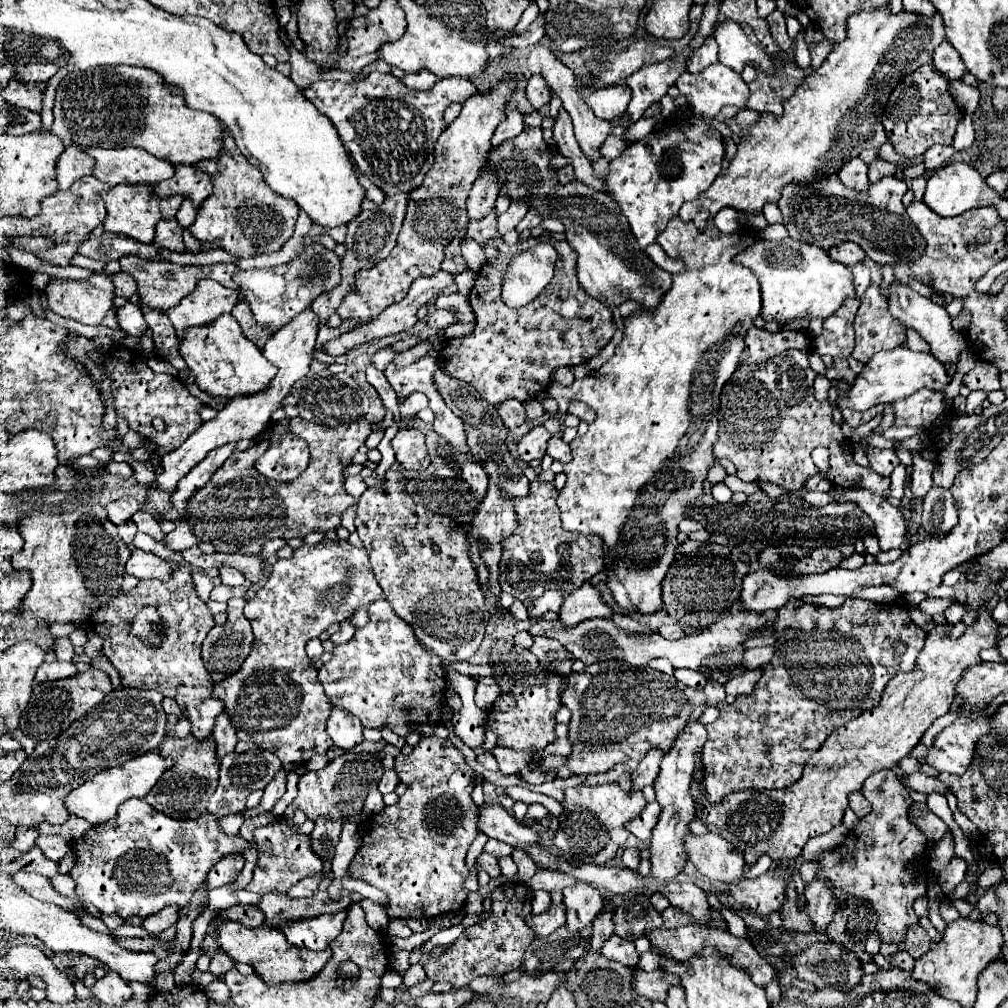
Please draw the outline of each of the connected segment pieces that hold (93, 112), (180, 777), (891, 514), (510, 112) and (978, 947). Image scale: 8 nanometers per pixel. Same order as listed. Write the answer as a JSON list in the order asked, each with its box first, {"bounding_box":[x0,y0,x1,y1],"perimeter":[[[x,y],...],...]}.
[{"bounding_box":[50,67,222,165],"perimeter":[[[98,67],[88,71],[70,71],[58,91],[56,91],[56,103],[54,103],[54,125],[50,129],[56,137],[62,141],[70,141],[74,145],[82,147],[140,147],[148,153],[154,153],[154,157],[162,157],[170,163],[188,163],[194,165],[202,159],[216,159],[220,153],[220,133],[222,123],[204,111],[192,111],[184,105],[182,93],[168,85],[158,73],[144,67]]]},{"bounding_box":[146,735,218,819],"perimeter":[[[166,735],[160,753],[164,757],[174,757],[176,765],[170,767],[162,777],[158,779],[156,787],[146,795],[146,803],[152,805],[156,811],[170,815],[174,819],[194,819],[200,813],[206,811],[208,799],[212,797],[216,785],[218,785],[218,753],[212,737],[206,737],[206,741],[196,741],[192,735],[184,739],[176,739],[172,735]]]},{"bounding_box":[838,489,908,549],"perimeter":[[[848,489],[838,497],[840,501],[854,501],[862,511],[870,515],[876,525],[876,537],[880,541],[880,549],[896,549],[906,541],[908,521],[904,519],[898,507],[892,507],[886,497],[874,495],[868,489]]]},{"bounding_box":[492,101,524,145],"perimeter":[[[510,101],[506,105],[506,119],[496,127],[494,137],[492,137],[492,145],[502,145],[508,139],[514,139],[516,135],[520,135],[524,131],[524,113],[518,109],[516,101]]]},{"bounding_box":[914,917,1002,1007],"perimeter":[[[960,917],[946,925],[942,939],[924,953],[914,965],[914,977],[922,979],[948,997],[958,1001],[962,1007],[972,1007],[976,1001],[976,979],[978,973],[994,961],[1002,951],[1002,929],[998,925],[986,925],[982,921],[974,921],[970,917]]]}]

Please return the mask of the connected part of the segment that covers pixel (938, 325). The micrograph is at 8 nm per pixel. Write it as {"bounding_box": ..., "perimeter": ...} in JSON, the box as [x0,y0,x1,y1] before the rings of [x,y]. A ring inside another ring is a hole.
{"bounding_box":[888,281,966,365],"perimeter":[[[894,281],[894,285],[890,285],[890,297],[888,297],[888,311],[894,319],[898,319],[904,327],[910,327],[914,331],[920,333],[922,339],[926,339],[934,351],[934,357],[938,357],[940,363],[948,365],[948,363],[956,363],[960,351],[966,349],[966,339],[952,329],[950,325],[950,315],[946,313],[944,307],[936,305],[934,301],[930,301],[928,297],[912,291],[908,285]]]}

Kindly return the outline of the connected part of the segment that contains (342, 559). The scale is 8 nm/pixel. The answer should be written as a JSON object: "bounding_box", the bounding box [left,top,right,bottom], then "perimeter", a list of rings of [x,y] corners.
{"bounding_box":[212,537,384,771],"perimeter":[[[324,537],[314,547],[302,545],[290,559],[278,559],[264,587],[260,587],[254,599],[244,607],[244,615],[252,623],[254,631],[252,651],[242,667],[224,681],[218,681],[212,691],[214,697],[224,701],[224,709],[230,713],[238,739],[252,741],[262,749],[276,753],[286,771],[292,771],[296,765],[304,765],[312,755],[326,755],[332,745],[332,739],[326,733],[326,719],[332,705],[318,681],[316,667],[306,655],[306,643],[320,637],[320,633],[324,633],[330,625],[350,619],[356,609],[368,607],[378,599],[384,599],[384,593],[372,573],[366,549],[358,549],[346,539]]]}

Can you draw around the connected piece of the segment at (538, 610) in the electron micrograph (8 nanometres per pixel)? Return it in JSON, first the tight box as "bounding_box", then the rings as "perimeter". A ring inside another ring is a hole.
{"bounding_box":[530,591,568,617],"perimeter":[[[546,591],[542,597],[538,597],[538,601],[534,601],[534,607],[530,609],[530,617],[536,617],[536,615],[542,615],[546,611],[558,611],[562,601],[566,599],[568,593],[562,593],[562,591]]]}

